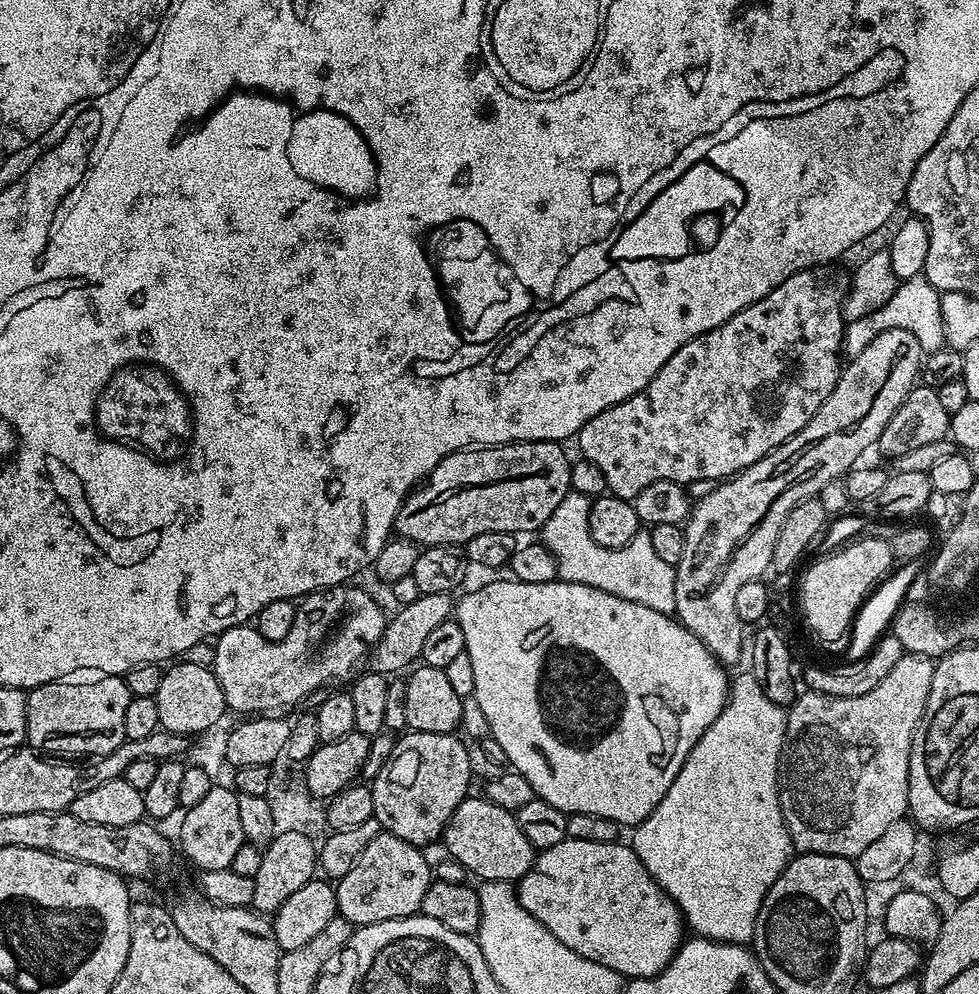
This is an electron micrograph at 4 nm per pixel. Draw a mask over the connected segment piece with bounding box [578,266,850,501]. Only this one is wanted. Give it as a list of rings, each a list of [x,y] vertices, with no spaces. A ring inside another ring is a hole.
[[[836,266],[804,268],[798,274],[790,274],[790,278],[786,278],[786,282],[782,282],[774,290],[770,290],[770,294],[766,294],[758,302],[754,302],[743,308],[738,314],[734,314],[722,326],[686,342],[686,346],[679,348],[670,358],[670,362],[666,362],[666,366],[662,366],[662,370],[658,370],[658,374],[654,374],[654,378],[644,387],[644,391],[626,398],[626,402],[618,402],[606,410],[602,410],[602,414],[594,414],[594,418],[590,418],[590,422],[586,422],[586,426],[582,426],[582,430],[578,434],[579,455],[585,460],[594,462],[594,466],[602,469],[602,474],[606,474],[606,486],[611,495],[630,501],[635,500],[636,495],[643,488],[650,486],[650,482],[672,480],[676,484],[685,486],[690,486],[696,480],[723,482],[735,476],[736,473],[754,466],[754,462],[761,460],[766,453],[773,452],[775,448],[787,442],[791,436],[798,434],[798,430],[802,430],[802,426],[806,426],[806,422],[810,422],[810,418],[814,418],[814,414],[818,414],[822,402],[826,402],[826,398],[830,398],[842,371],[842,349],[846,323],[843,306],[849,287],[849,277],[843,276]]]

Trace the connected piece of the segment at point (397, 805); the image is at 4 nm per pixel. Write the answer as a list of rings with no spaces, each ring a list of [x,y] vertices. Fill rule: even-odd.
[[[408,730],[397,739],[394,754],[386,758],[382,770],[378,770],[376,777],[370,781],[374,798],[372,815],[380,823],[383,831],[402,838],[402,842],[410,842],[416,848],[424,850],[427,849],[427,844],[432,844],[435,840],[437,843],[443,837],[444,828],[450,822],[454,810],[458,810],[458,806],[469,795],[468,787],[472,783],[474,777],[470,770],[468,744],[459,735],[450,732],[430,734]]]

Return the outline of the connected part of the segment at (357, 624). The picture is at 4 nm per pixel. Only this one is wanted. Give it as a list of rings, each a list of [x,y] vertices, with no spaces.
[[[337,586],[309,592],[299,601],[290,634],[281,640],[262,638],[255,626],[227,628],[215,637],[216,653],[211,669],[218,678],[218,686],[222,686],[225,705],[231,711],[233,708],[236,712],[244,712],[240,714],[272,714],[280,710],[276,708],[288,708],[291,704],[314,695],[319,688],[327,689],[332,686],[327,684],[332,684],[335,680],[347,681],[363,660],[365,663],[374,645],[382,638],[386,625],[386,615],[380,609],[379,602],[370,593],[352,587]]]

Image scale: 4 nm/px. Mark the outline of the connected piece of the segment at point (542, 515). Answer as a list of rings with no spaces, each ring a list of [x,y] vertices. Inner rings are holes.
[[[519,440],[517,444],[508,444],[508,450],[498,454],[500,458],[534,458],[536,472],[510,472],[510,486],[500,484],[496,488],[490,488],[490,496],[452,496],[448,502],[438,502],[442,496],[442,474],[434,474],[434,482],[430,482],[434,488],[428,488],[426,492],[418,494],[416,498],[410,498],[410,502],[404,502],[406,510],[398,510],[394,532],[397,537],[405,540],[413,540],[424,548],[433,548],[436,544],[449,546],[463,546],[470,538],[478,534],[486,534],[493,530],[499,532],[532,532],[543,528],[546,518],[554,514],[558,502],[566,498],[572,483],[570,482],[570,470],[572,469],[570,458],[564,452],[563,443],[554,440]],[[524,476],[526,482],[522,484],[518,478]],[[468,500],[486,502],[488,506],[468,506]]]

